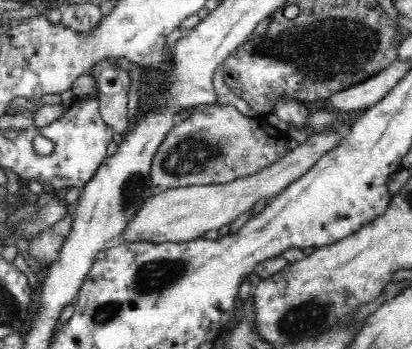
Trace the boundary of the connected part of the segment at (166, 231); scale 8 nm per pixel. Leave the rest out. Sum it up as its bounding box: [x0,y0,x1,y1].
[106,125,348,247]

